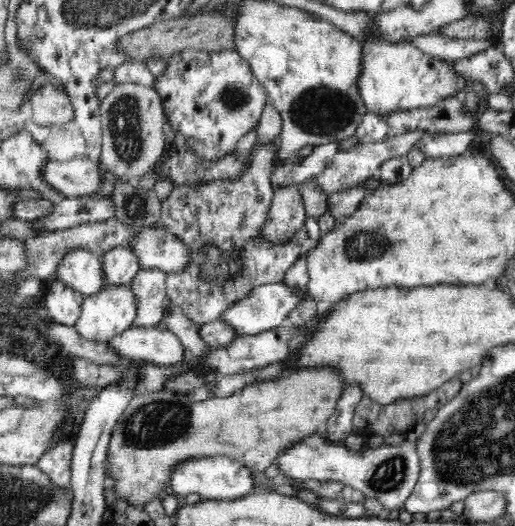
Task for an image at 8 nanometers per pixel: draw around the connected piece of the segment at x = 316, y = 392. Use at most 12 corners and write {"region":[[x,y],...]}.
{"region":[[314,367],[194,402],[133,396],[105,488],[164,496],[186,460],[264,473],[324,429],[343,387]]}

